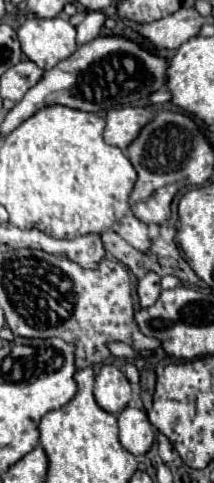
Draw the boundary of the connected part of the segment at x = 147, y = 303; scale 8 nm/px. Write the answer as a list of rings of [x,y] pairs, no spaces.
[[[149,271],[145,277],[139,279],[137,293],[139,293],[141,307],[151,307],[157,301],[157,297],[161,295],[161,277],[157,273]]]

